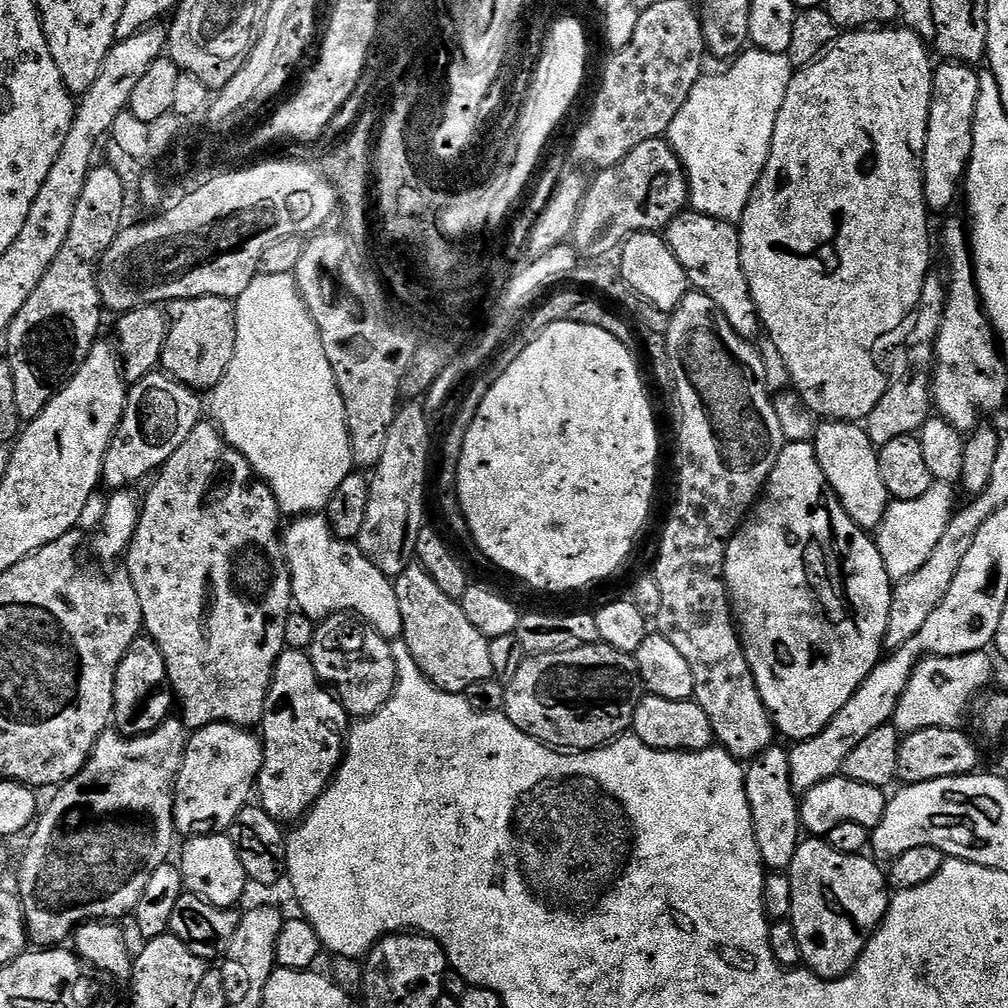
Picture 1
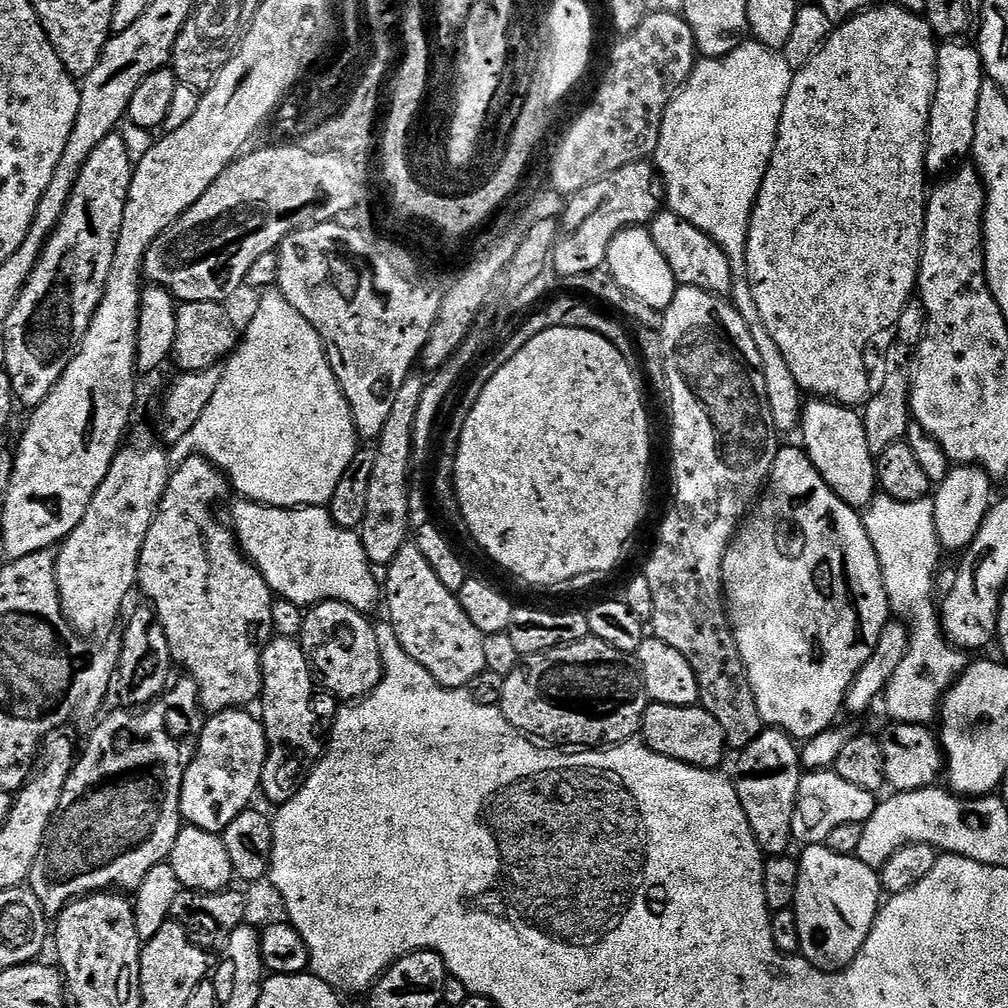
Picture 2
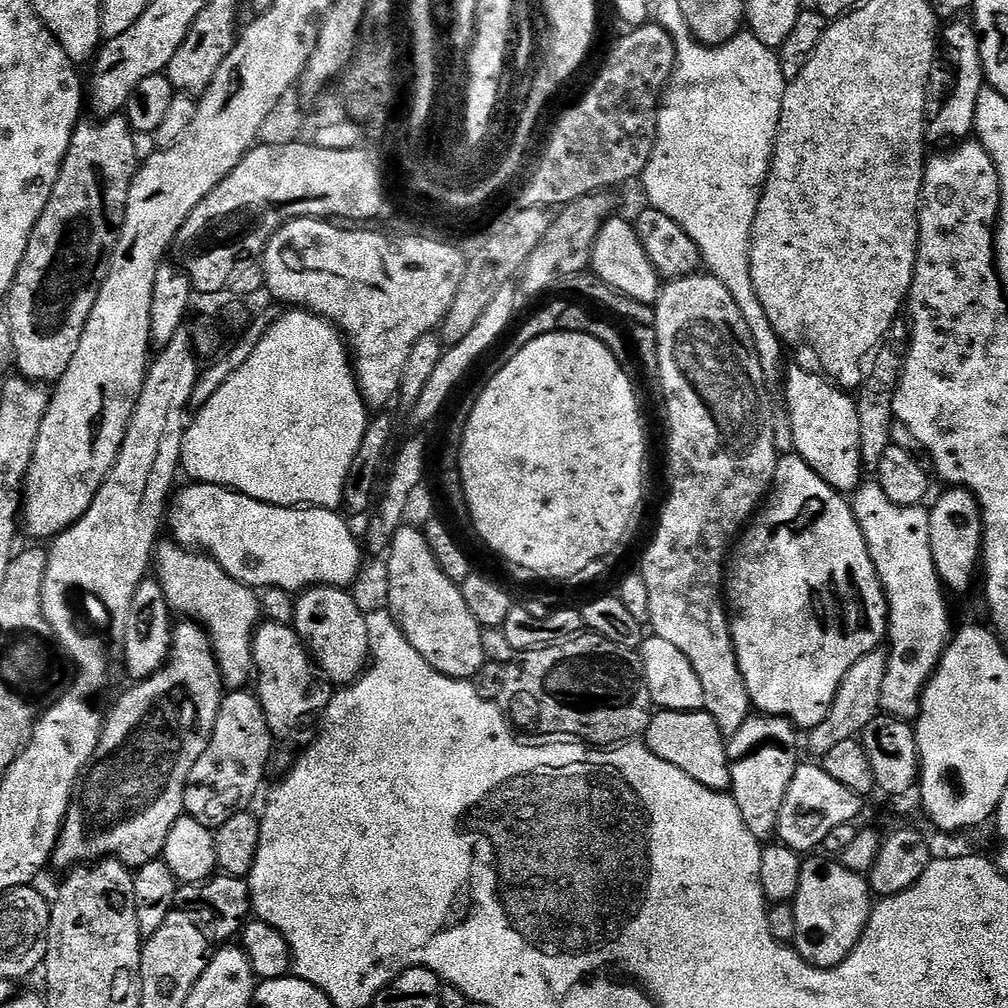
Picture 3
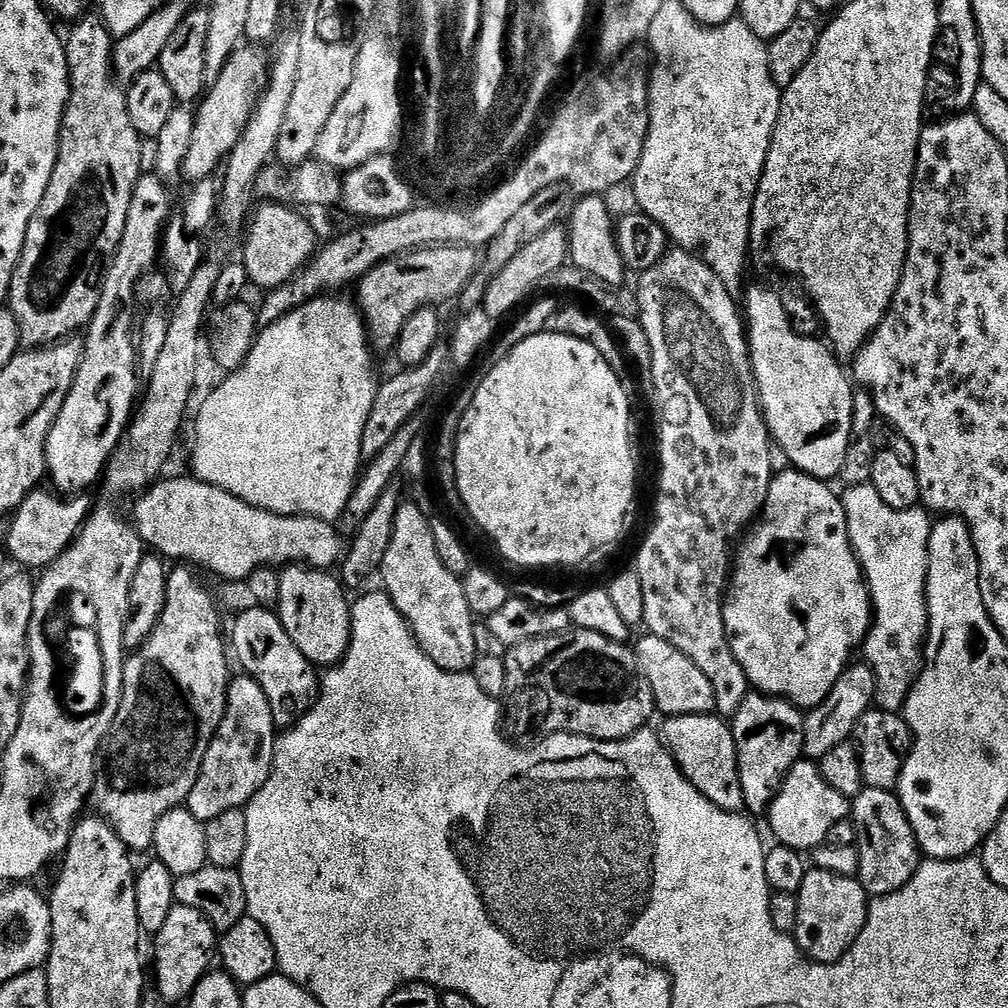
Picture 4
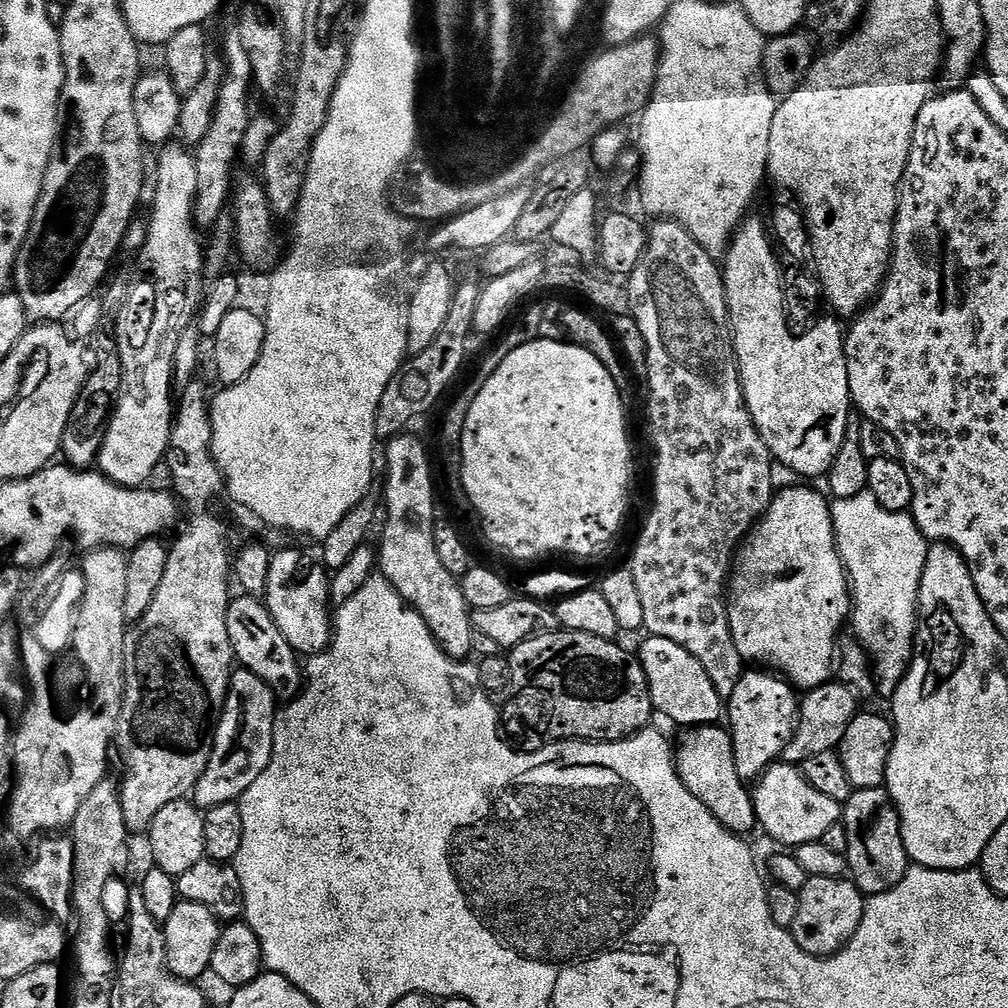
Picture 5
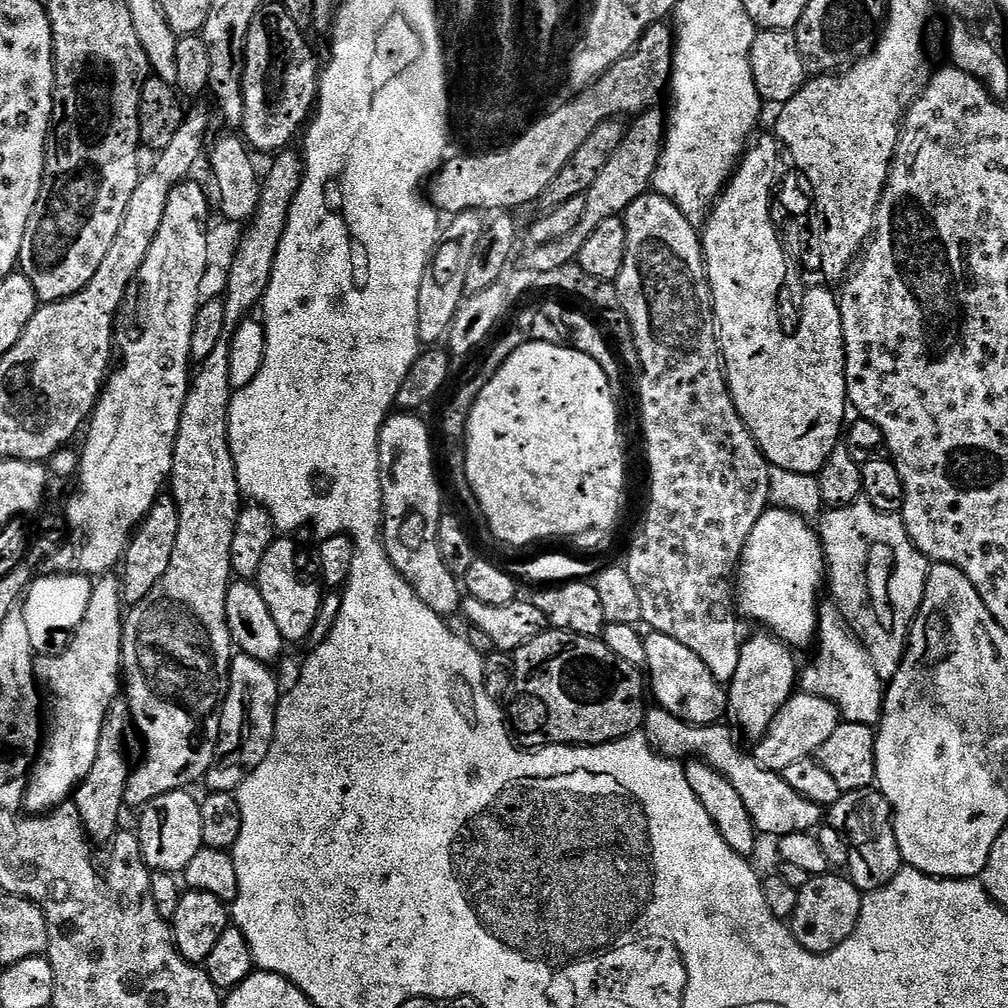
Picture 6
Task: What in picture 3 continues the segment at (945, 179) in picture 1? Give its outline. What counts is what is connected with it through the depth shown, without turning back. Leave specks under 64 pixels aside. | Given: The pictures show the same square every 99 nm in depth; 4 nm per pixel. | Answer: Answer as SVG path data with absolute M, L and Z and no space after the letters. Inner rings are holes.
M957 18L945 23L942 28L942 40L948 43L948 48L956 52L956 81L952 84L952 93L944 100L944 105L936 112L936 117L931 117L930 123L926 128L926 136L932 140L952 140L948 142L963 142L973 135L974 129L974 106L978 106L978 94L986 87L986 77L984 74L984 63L980 61L980 36L971 23L967 24L967 19Z

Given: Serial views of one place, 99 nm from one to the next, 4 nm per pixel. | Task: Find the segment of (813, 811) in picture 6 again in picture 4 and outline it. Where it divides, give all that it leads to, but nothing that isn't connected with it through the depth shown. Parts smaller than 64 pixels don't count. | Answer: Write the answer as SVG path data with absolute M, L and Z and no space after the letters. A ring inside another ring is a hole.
M801 758L788 771L788 777L766 813L766 821L779 843L797 850L815 850L827 841L830 830L834 830L838 822L849 819L849 816L850 801L838 794L838 790L834 790L826 778L822 778L819 767L813 761Z

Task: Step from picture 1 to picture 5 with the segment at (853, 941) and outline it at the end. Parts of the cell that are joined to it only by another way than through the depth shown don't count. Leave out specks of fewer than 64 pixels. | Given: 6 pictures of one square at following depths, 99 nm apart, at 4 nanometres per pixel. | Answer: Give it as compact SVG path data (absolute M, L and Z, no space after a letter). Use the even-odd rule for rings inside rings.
M808 877L806 886L802 886L798 902L798 922L790 930L792 936L811 956L835 956L854 938L862 922L866 897L858 891L851 879Z

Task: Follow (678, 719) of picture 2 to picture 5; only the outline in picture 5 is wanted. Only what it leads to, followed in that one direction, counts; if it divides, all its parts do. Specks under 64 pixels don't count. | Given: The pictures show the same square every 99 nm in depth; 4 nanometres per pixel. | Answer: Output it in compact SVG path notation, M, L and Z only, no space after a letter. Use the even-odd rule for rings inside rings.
M702 724L699 728L688 728L681 738L680 745L674 748L676 772L682 778L686 790L698 798L718 818L718 822L726 830L744 838L747 832L757 831L756 811L752 805L752 792L749 785L738 774L738 766L734 762L734 746L732 733L727 727L720 728L716 724Z

